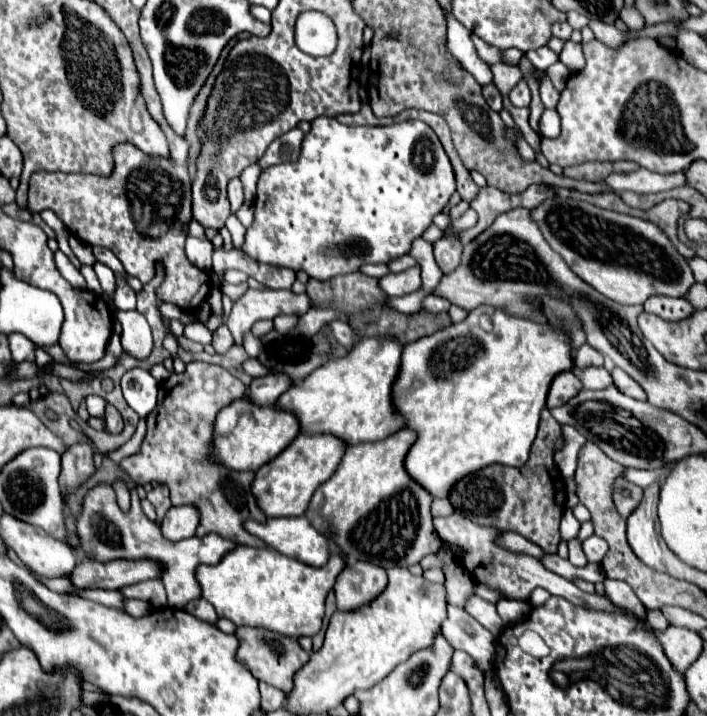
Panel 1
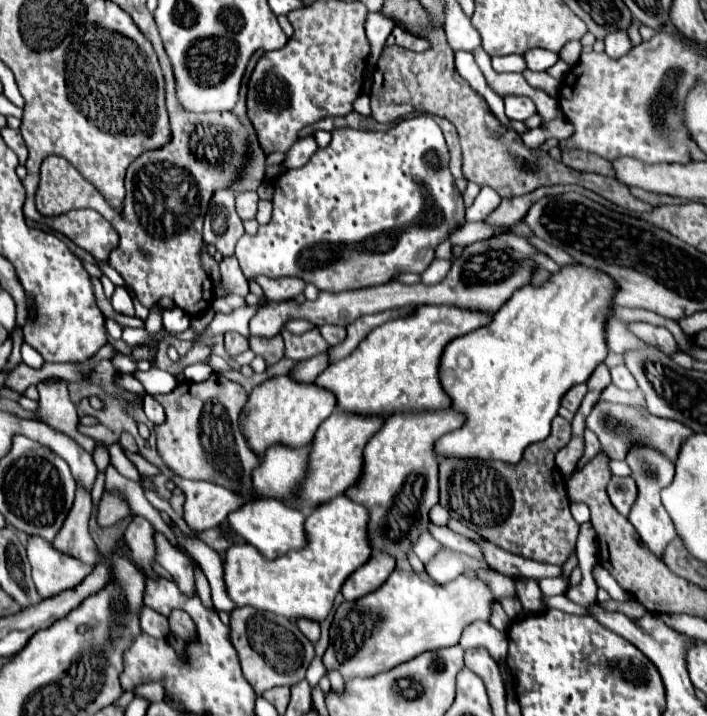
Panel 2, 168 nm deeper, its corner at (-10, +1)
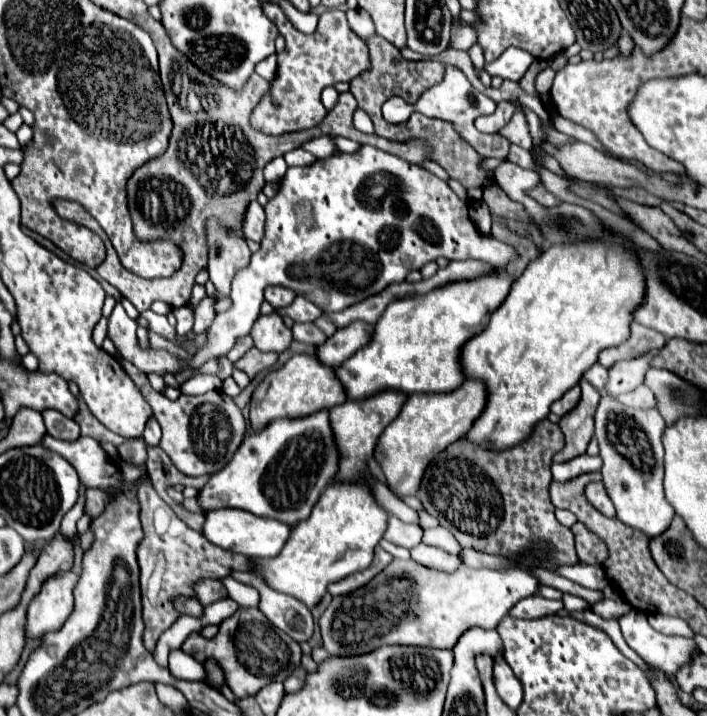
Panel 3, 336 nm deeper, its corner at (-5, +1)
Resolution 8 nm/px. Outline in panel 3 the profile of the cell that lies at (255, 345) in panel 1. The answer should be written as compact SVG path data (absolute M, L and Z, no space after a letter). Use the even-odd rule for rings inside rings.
M295 297L295 301L291 305L287 305L285 309L276 310L279 315L289 315L293 321L303 321L303 323L309 323L309 321L315 321L317 317L321 317L323 313L319 311L319 307L315 307L309 299L305 297Z

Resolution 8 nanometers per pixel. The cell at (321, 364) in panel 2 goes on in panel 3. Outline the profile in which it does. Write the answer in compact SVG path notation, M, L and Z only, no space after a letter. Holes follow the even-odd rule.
M351 323L351 327L337 329L323 345L317 347L317 359L327 367L339 367L349 359L359 347L367 345L371 337L371 327L367 323Z

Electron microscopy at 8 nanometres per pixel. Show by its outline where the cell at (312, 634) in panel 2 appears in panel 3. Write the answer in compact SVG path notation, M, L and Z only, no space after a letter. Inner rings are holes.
M231 571L231 577L241 583L253 585L259 591L259 595L261 595L259 607L267 615L267 619L271 619L271 623L275 623L275 627L279 627L281 631L287 631L287 635L291 635L299 643L311 639L313 617L311 617L311 611L303 603L299 603L291 595L271 591L263 583L263 579L259 579L259 575Z

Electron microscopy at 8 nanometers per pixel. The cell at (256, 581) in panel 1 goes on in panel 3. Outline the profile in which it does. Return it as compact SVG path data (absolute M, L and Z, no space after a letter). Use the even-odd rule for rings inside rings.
M357 483L329 485L311 515L293 525L291 535L275 559L251 559L251 571L261 575L267 587L287 593L313 609L327 587L343 577L363 571L373 561L373 549L387 529L387 513L371 499L371 491Z

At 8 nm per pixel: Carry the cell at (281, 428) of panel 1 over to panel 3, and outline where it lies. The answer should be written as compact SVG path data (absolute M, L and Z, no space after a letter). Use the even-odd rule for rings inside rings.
M301 353L291 357L281 369L265 375L265 379L253 391L253 397L249 403L251 429L253 433L259 433L263 431L263 427L267 427L267 423L273 423L275 419L309 417L321 409L337 407L345 403L345 399L347 395L343 395L343 387L339 387L339 381L335 379L333 369L321 365L315 355Z

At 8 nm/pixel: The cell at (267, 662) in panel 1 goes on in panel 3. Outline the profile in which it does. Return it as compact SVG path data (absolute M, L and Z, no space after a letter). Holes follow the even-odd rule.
M239 607L233 617L221 623L219 633L213 639L205 639L201 633L193 631L181 649L195 657L199 663L213 657L225 671L225 681L239 699L257 695L265 685L285 681L291 673L301 669L299 643L285 631L279 631L259 607Z

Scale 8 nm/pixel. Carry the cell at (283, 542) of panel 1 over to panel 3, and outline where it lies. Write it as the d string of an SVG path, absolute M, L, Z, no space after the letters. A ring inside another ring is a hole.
M243 509L209 511L205 525L203 525L203 535L211 543L215 543L223 549L247 555L247 557L265 557L265 559L273 559L279 555L279 551L283 549L283 543L287 541L289 531L291 531L291 527L287 523L281 523L271 517L259 517L259 515L253 515Z

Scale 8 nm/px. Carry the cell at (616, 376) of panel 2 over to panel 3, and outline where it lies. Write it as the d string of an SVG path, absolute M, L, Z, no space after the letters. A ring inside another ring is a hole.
M595 363L583 377L585 377L591 385L595 385L595 389L603 391L605 385L607 385L607 381L609 381L609 369L603 367L601 363Z

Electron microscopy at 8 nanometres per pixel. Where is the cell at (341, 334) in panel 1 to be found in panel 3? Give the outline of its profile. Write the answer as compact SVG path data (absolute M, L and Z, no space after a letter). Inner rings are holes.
M295 323L291 327L291 331L293 331L293 339L313 345L313 347L325 343L325 339L327 339L327 335L321 329L317 329L313 323Z

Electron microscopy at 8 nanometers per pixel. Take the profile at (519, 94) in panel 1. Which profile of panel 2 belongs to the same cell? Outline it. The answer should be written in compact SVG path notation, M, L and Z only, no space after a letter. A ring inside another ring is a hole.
M506 95L504 97L506 105L506 117L514 121L526 121L536 113L536 105L528 97L516 97L516 95Z

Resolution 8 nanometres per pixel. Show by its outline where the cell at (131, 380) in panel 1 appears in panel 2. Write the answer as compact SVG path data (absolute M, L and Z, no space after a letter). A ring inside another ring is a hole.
M144 395L144 413L154 425L164 423L164 419L166 419L162 405L156 399L152 399L152 395Z

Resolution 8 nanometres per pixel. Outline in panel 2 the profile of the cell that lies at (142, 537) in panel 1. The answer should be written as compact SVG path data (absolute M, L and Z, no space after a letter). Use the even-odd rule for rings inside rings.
M162 533L156 535L156 549L158 565L162 565L174 577L182 593L194 595L194 571L190 561L176 547L172 547Z

